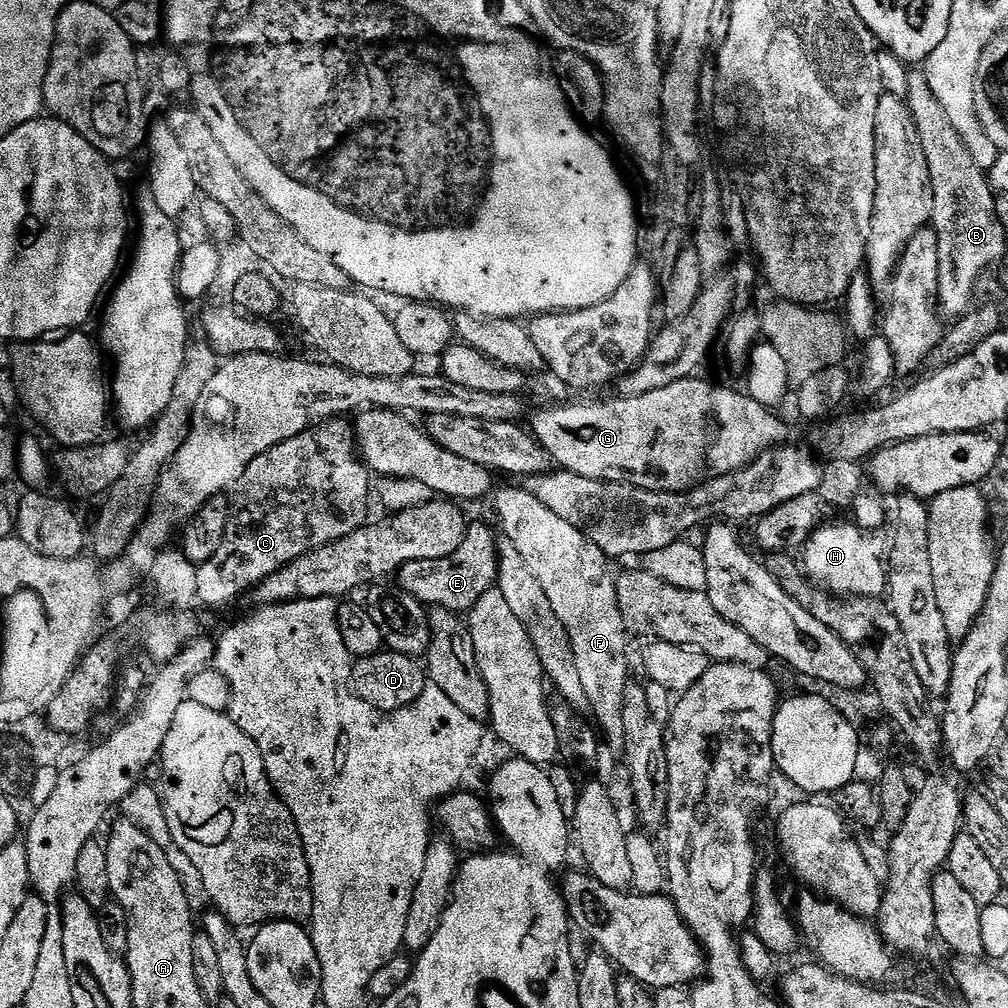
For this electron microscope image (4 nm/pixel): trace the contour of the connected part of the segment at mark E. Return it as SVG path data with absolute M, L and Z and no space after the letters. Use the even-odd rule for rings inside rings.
M475 522L469 523L462 546L458 546L458 550L454 550L454 554L437 560L406 562L402 565L398 573L398 579L400 579L398 580L398 587L425 606L445 608L457 614L467 614L472 611L472 608L478 602L478 598L482 598L482 594L488 592L495 585L497 543L498 536L495 536L486 525L475 524Z

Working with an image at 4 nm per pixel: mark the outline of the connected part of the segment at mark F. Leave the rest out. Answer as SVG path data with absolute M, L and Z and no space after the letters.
M527 487L499 488L495 489L494 497L496 516L504 530L503 537L512 541L514 550L522 554L534 578L538 578L542 590L546 590L546 598L550 598L554 614L558 614L562 626L566 626L566 634L570 634L574 662L578 662L578 674L582 678L582 687L586 689L591 715L596 715L595 723L598 728L600 723L602 736L604 731L603 739L608 739L616 750L623 749L622 706L626 686L630 683L630 636L624 627L622 610L618 610L613 573L608 573L609 557L598 550L598 546L594 546L594 542L590 542L582 530L558 518L554 510L542 506L542 502L538 502Z

